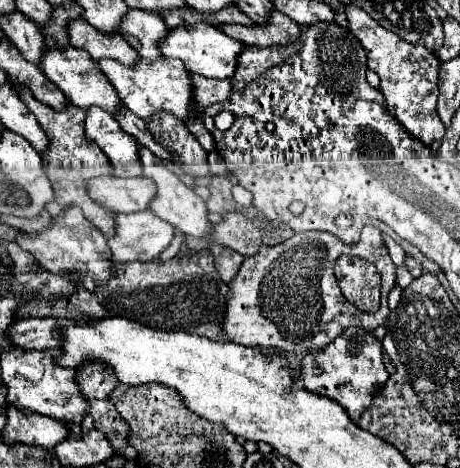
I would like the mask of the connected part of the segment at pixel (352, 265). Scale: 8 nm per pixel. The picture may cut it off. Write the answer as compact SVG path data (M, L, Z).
M343 255L335 263L335 275L339 287L349 303L353 303L361 311L377 311L379 309L379 289L381 275L375 265L367 263L361 257Z

